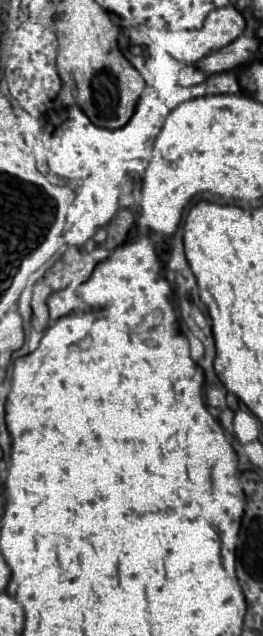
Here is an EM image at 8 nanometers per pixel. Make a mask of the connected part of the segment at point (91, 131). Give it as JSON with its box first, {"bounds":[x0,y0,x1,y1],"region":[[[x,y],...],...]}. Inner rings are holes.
{"bounds":[55,70,247,178],"region":[[[237,70],[215,74],[197,86],[175,88],[167,94],[161,94],[161,90],[147,92],[147,94],[139,96],[131,120],[119,130],[107,130],[107,128],[95,126],[83,114],[83,110],[79,110],[79,106],[73,106],[69,110],[69,118],[55,130],[55,158],[57,158],[55,168],[59,168],[59,176],[63,176],[63,178],[87,178],[91,170],[105,164],[113,156],[117,156],[119,160],[133,160],[133,158],[149,160],[151,150],[153,150],[153,142],[155,142],[161,126],[165,124],[167,114],[185,100],[209,96],[209,94],[247,94],[247,92],[239,84]]]}

